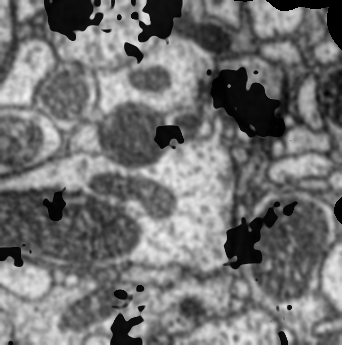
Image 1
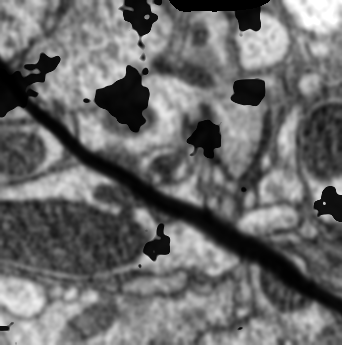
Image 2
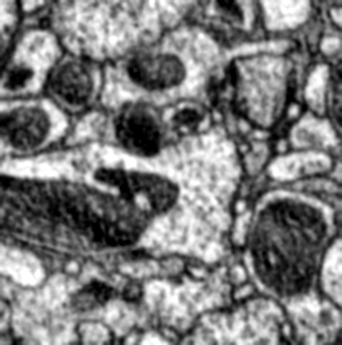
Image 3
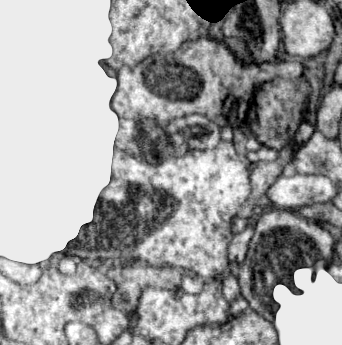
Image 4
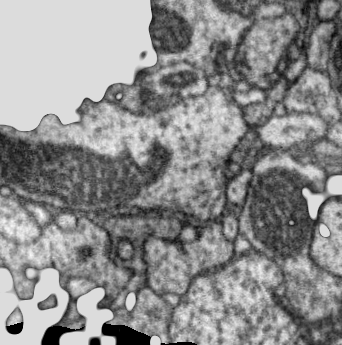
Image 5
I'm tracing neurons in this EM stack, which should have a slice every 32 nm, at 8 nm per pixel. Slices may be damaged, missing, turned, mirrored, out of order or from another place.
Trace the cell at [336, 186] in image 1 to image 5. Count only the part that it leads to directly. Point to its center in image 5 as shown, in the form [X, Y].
[338, 134]

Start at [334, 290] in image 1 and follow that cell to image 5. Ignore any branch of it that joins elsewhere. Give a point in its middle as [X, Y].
[341, 239]

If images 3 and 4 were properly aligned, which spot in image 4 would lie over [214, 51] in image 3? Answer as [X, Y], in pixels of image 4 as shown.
[231, 67]

